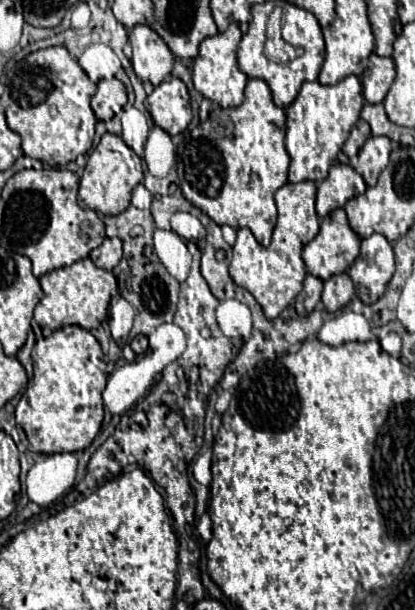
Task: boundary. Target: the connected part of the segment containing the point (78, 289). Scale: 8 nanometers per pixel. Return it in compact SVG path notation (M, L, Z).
M84 257L70 267L60 267L42 275L40 283L44 297L40 305L36 305L32 321L40 325L45 337L64 325L80 325L88 331L98 329L108 315L112 293L118 292L117 280L112 271L96 267L90 257Z

